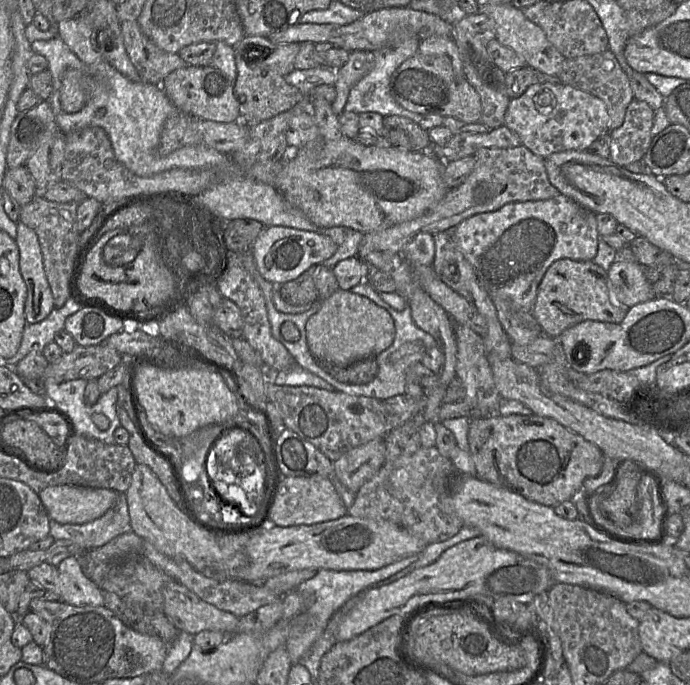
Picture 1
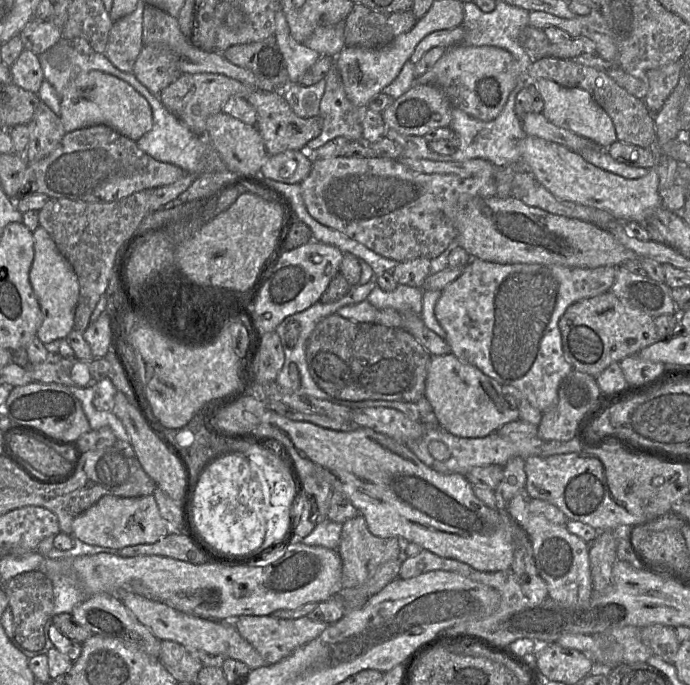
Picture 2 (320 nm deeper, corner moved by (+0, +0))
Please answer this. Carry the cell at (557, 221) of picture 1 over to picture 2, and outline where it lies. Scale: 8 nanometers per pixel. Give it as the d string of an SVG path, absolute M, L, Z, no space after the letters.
M472 258L461 275L447 285L435 306L435 315L446 333L451 354L481 370L501 386L518 389L541 413L558 400L561 381L574 369L566 360L561 342L559 320L573 303L610 290L616 268L567 267L545 264L499 264Z

